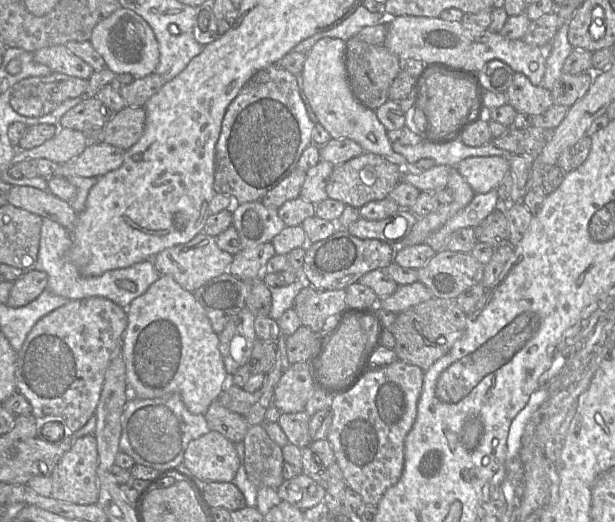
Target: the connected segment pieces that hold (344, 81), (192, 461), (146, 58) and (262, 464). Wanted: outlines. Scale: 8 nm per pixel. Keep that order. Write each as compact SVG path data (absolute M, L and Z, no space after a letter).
M321 38L308 52L302 77L304 91L310 105L321 124L334 139L349 138L357 142L364 152L380 155L408 171L409 163L404 156L395 152L388 130L379 121L376 112L354 96L348 82L345 65L346 41L339 38Z
M210 430L188 444L180 467L200 483L233 482L239 468L239 457L233 442Z
M121 7L99 22L89 41L103 57L107 68L116 75L128 73L140 79L154 73L159 63L159 45L152 28L140 15L127 8Z
M259 424L249 426L243 443L248 479L257 488L278 489L284 481L282 448L270 438L264 426Z

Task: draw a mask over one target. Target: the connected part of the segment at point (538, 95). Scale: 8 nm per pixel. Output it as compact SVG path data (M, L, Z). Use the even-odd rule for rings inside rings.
M514 73L513 80L506 91L507 102L517 113L536 116L545 112L554 103L551 91L542 85L534 85L522 73Z

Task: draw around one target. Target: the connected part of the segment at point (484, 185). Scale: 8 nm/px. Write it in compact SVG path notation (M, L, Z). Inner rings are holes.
M471 156L455 166L476 194L496 190L505 174L509 162L502 156Z

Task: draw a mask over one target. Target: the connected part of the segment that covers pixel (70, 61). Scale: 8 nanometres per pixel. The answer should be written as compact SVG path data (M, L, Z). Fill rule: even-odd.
M65 45L44 47L34 52L36 62L47 66L52 72L62 73L88 80L93 68L84 60L71 53Z

